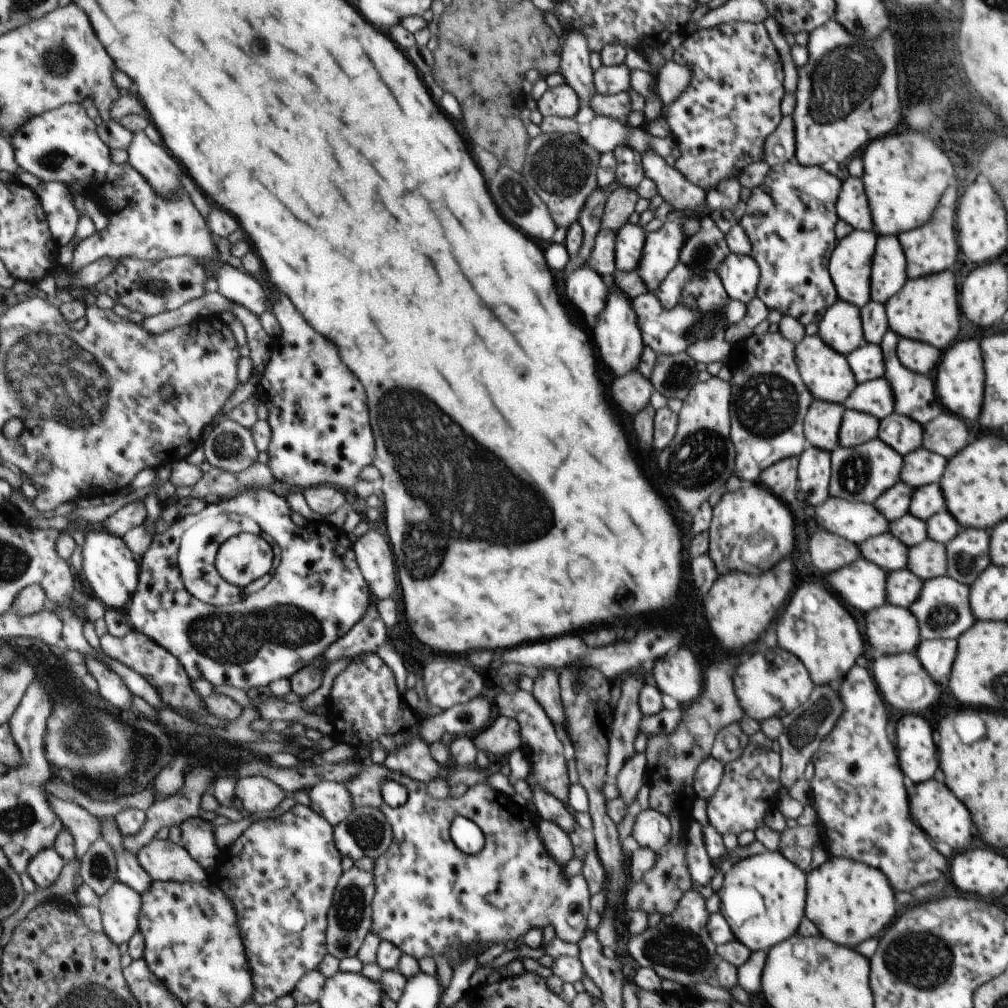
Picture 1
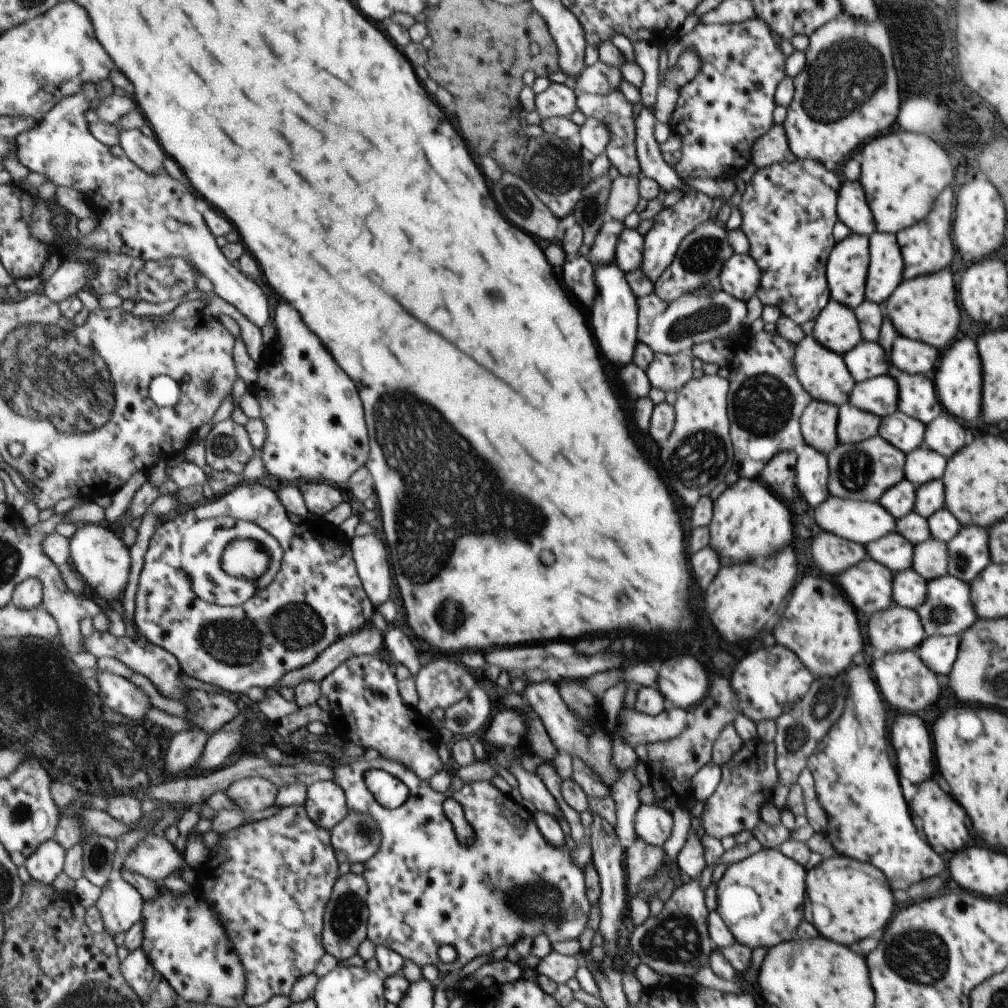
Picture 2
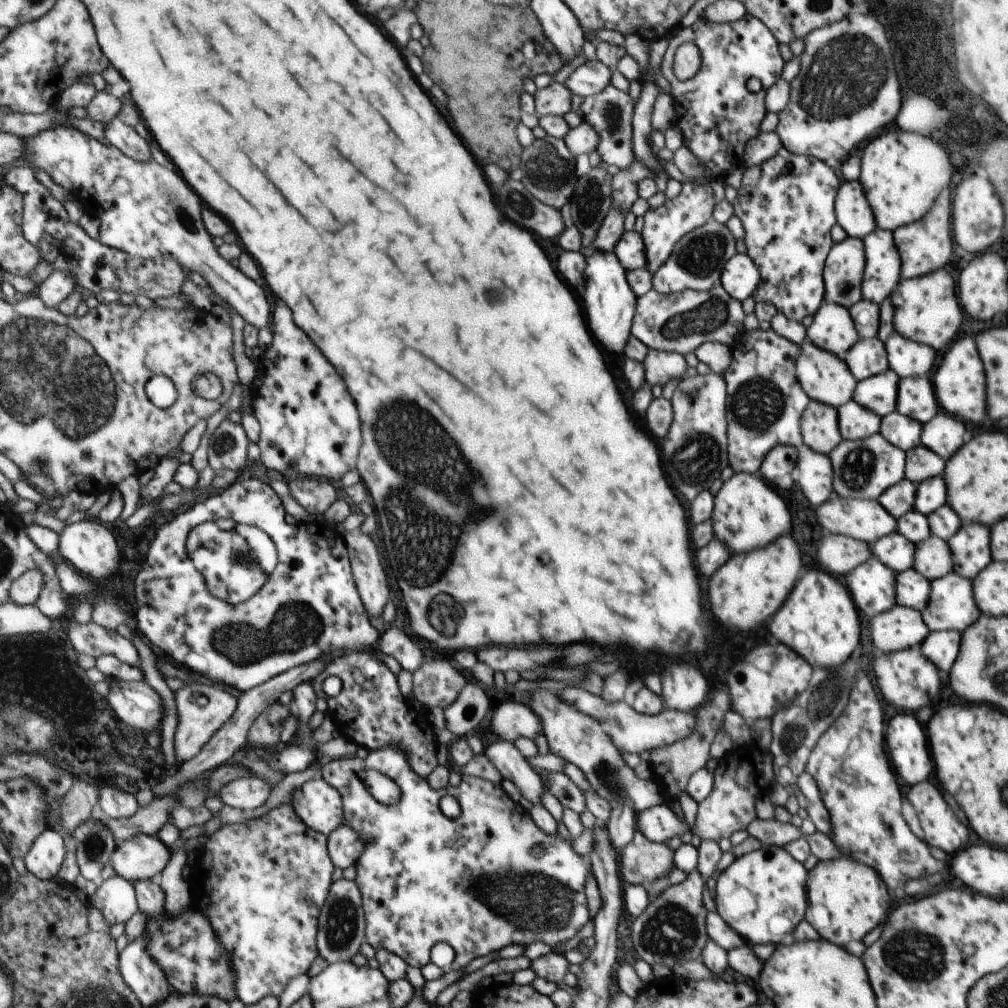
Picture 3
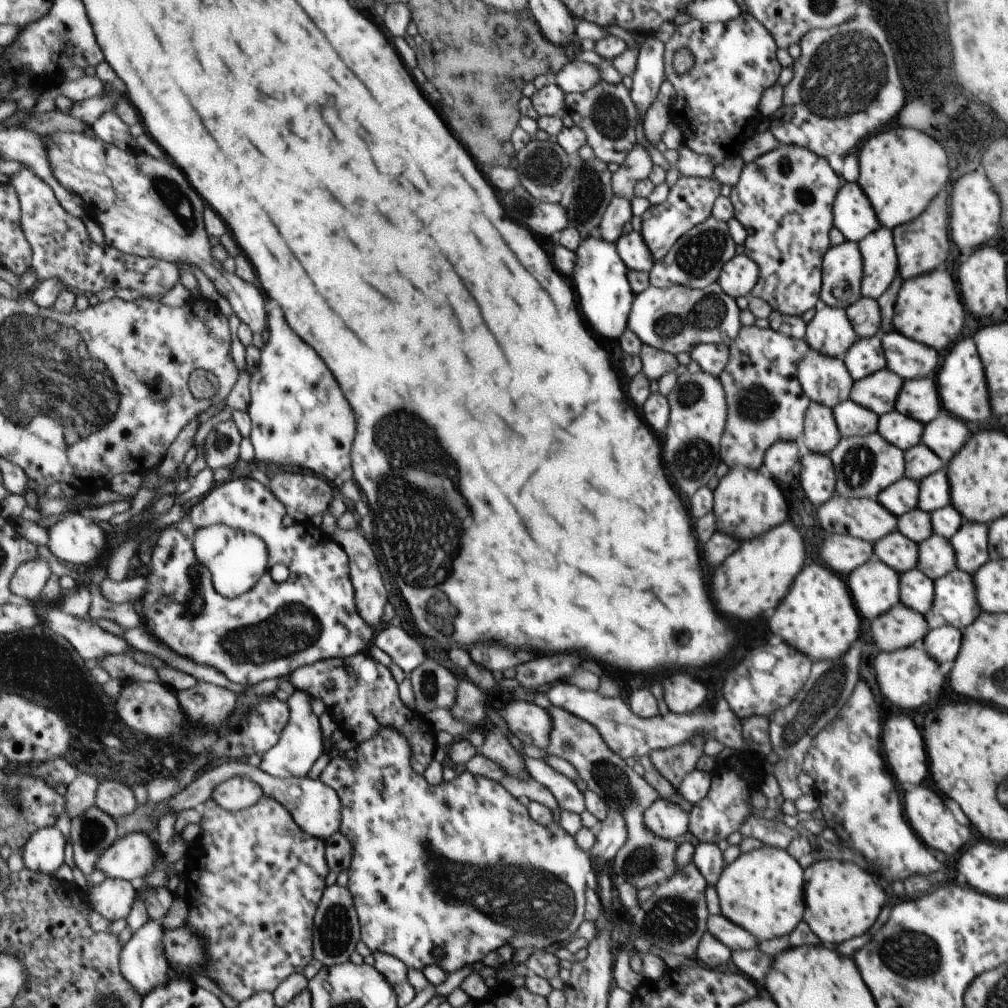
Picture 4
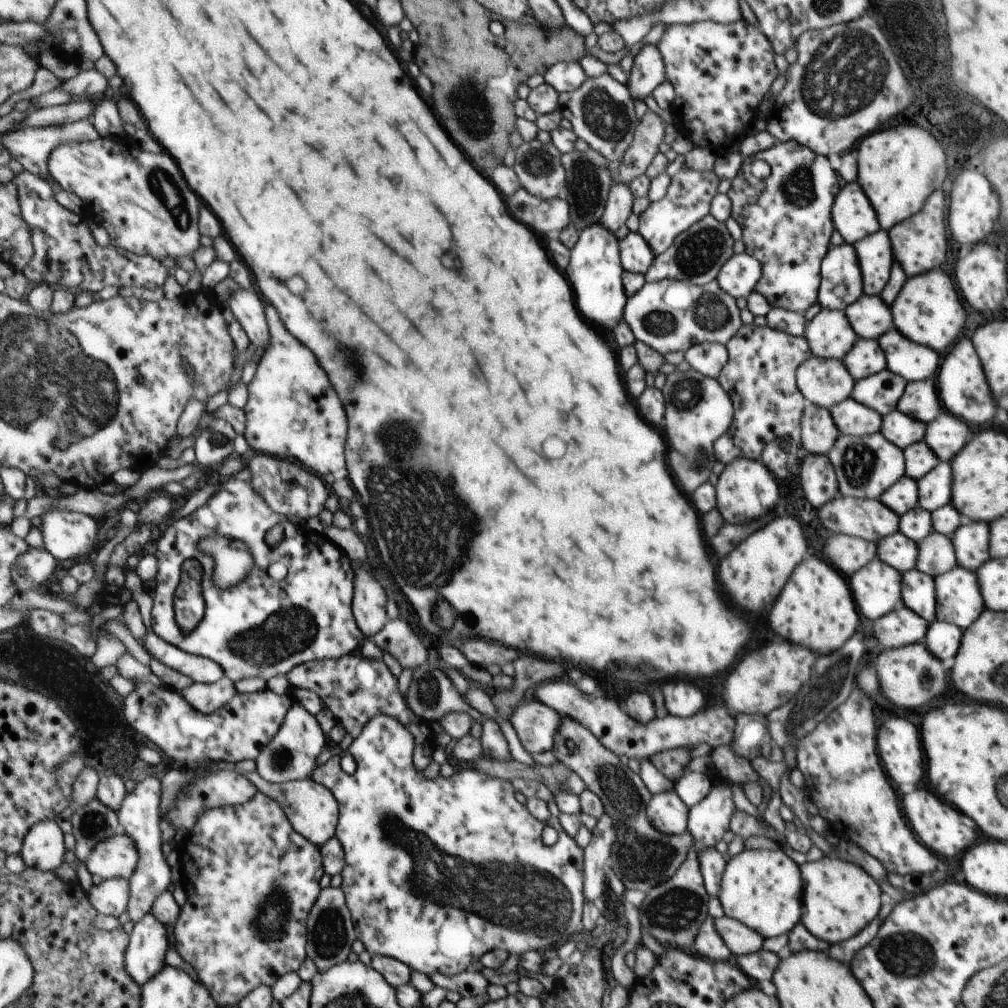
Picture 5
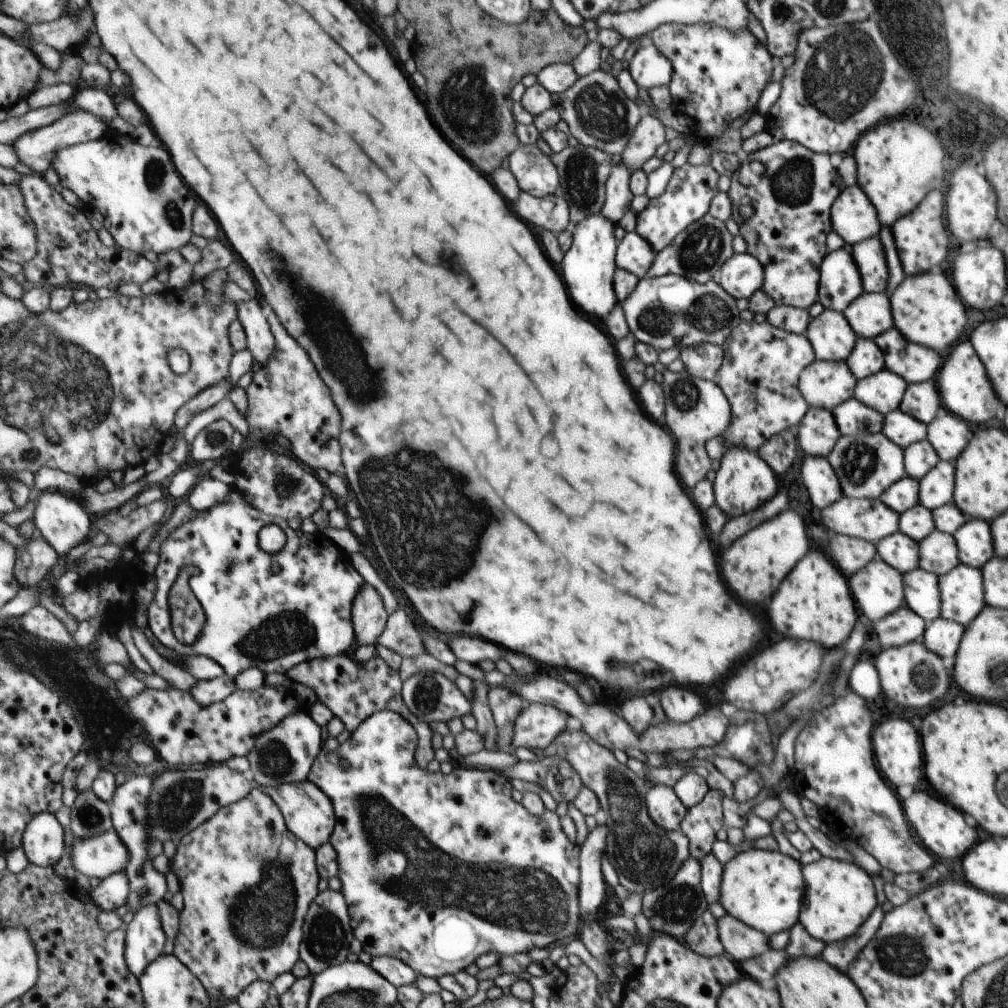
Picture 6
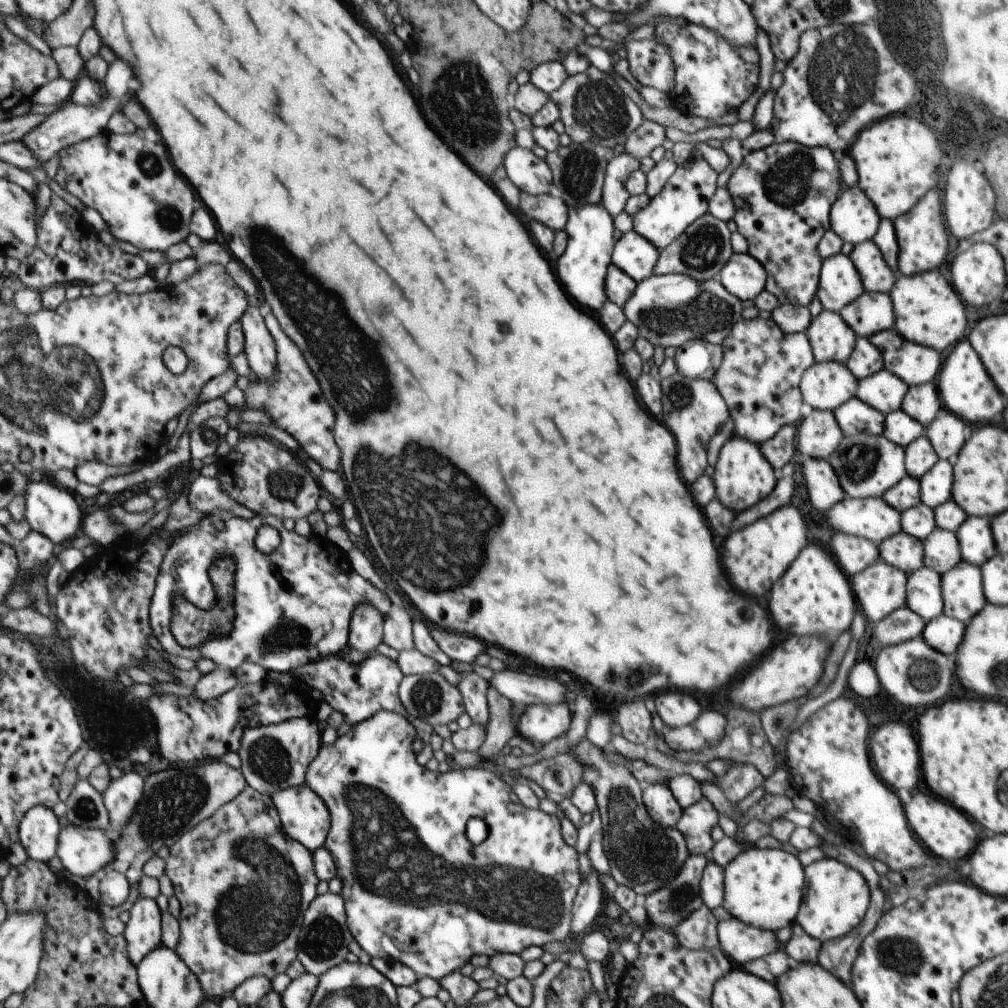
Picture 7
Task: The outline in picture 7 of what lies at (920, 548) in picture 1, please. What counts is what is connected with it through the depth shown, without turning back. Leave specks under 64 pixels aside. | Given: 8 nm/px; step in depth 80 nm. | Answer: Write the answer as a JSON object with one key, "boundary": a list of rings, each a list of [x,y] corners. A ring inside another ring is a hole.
{"boundary":[[[935,528],[923,540],[923,567],[936,570],[941,575],[947,573],[961,560],[959,538],[955,532]]]}

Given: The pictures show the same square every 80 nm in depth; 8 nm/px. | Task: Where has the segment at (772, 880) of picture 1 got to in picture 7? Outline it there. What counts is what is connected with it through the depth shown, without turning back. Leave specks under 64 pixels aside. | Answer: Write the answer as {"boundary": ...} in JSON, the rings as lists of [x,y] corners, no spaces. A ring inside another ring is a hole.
{"boundary":[[[751,846],[733,857],[723,868],[723,898],[720,904],[731,917],[769,932],[790,927],[803,896],[803,870],[799,859],[781,849]]]}

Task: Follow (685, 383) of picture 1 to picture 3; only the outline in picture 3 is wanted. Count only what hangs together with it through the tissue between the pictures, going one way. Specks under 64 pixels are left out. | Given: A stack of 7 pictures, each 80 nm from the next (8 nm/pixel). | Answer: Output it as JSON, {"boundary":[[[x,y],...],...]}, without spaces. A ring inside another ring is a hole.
{"boundary":[[[648,349],[642,362],[644,368],[644,382],[650,387],[663,387],[669,381],[679,382],[685,376],[687,364],[681,353],[656,351]]]}

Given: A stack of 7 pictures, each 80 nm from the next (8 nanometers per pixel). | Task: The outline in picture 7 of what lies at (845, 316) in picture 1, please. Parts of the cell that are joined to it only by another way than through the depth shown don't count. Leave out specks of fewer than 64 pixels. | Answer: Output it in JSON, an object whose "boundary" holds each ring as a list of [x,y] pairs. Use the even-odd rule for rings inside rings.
{"boundary":[[[822,309],[804,333],[811,341],[815,363],[845,364],[855,350],[855,334],[839,313]]]}

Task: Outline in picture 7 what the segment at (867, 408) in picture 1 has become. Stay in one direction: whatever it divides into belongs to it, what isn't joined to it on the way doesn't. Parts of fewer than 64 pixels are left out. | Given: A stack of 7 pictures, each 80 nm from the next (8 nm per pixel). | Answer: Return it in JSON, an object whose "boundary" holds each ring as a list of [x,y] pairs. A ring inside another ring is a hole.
{"boundary":[[[881,369],[859,380],[855,396],[885,415],[900,408],[908,385],[892,372]]]}

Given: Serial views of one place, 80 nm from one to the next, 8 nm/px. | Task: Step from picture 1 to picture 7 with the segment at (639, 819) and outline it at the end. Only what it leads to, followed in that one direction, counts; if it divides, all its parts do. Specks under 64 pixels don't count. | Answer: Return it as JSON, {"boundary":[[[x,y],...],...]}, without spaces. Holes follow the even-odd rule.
{"boundary":[[[666,783],[647,784],[644,790],[644,803],[653,820],[672,829],[683,814],[683,809]]]}

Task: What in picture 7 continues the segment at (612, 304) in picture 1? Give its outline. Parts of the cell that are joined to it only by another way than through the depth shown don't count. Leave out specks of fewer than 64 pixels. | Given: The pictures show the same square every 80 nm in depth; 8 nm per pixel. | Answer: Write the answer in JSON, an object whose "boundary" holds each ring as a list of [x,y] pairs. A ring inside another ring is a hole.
{"boundary":[[[597,203],[585,205],[578,209],[568,209],[566,247],[557,260],[557,272],[561,272],[561,280],[565,280],[565,288],[573,292],[573,298],[579,306],[591,314],[597,314],[608,301],[605,290],[606,275],[611,266],[613,242],[613,223],[610,214]]]}

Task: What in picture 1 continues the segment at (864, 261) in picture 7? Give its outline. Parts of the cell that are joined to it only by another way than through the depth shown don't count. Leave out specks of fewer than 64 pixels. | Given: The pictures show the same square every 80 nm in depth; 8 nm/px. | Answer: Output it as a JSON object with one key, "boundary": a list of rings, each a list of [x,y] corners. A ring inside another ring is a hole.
{"boundary":[[[878,236],[870,266],[870,300],[881,304],[906,282],[906,260],[896,236]]]}

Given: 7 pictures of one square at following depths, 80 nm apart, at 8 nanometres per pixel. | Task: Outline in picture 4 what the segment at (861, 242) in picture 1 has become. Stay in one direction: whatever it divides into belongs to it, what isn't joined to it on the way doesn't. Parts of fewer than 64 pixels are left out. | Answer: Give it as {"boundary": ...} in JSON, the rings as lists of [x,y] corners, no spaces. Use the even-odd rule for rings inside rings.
{"boundary":[[[843,241],[833,245],[833,252],[825,256],[825,280],[821,283],[821,302],[845,310],[861,297],[862,276],[862,258],[858,244]]]}

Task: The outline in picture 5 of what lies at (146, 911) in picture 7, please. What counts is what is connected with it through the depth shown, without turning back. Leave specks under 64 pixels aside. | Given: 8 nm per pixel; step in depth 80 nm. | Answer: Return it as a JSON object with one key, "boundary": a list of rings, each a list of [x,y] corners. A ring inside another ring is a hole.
{"boundary":[[[145,915],[130,934],[126,968],[142,988],[164,970],[171,933],[156,916]]]}

